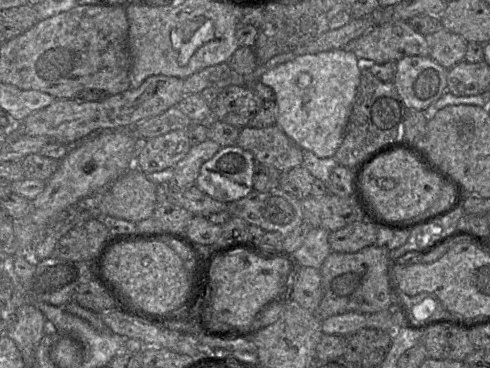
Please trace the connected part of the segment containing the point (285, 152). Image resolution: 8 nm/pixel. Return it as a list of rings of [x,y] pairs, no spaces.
[[[276,124],[268,127],[245,126],[240,129],[236,144],[249,151],[257,162],[286,171],[302,165],[303,150]]]

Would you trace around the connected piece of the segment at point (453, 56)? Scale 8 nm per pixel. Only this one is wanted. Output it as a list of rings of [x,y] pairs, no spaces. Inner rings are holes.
[[[439,27],[432,35],[424,35],[428,37],[430,46],[430,57],[446,69],[450,69],[456,64],[464,61],[468,42],[461,36]]]

